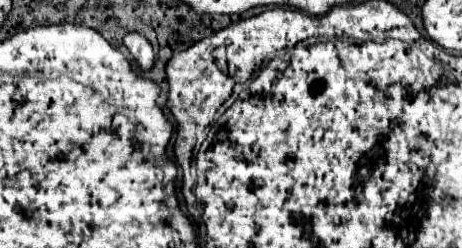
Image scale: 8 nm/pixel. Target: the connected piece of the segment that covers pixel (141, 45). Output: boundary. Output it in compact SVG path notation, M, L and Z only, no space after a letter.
M138 32L126 34L124 36L124 46L138 60L138 64L140 64L142 70L150 70L152 68L152 64L154 64L154 52L152 52L150 42L142 34L138 34Z

